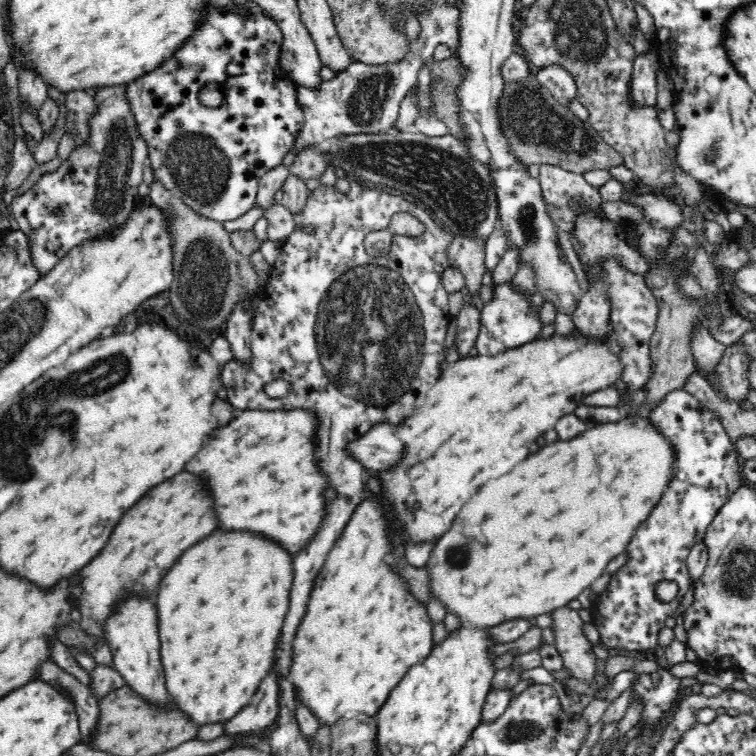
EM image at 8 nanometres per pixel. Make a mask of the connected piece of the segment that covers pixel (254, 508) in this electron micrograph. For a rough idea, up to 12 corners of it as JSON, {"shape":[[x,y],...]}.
{"shape":[[242,411],[186,464],[218,528],[298,552],[325,520],[317,416]]}

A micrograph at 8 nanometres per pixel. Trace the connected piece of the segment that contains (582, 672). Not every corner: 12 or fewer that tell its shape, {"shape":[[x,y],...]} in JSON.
{"shape":[[578,610],[551,612],[555,649],[595,691],[596,659]]}

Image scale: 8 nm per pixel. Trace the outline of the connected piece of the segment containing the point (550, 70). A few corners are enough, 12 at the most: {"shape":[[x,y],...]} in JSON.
{"shape":[[562,65],[533,72],[562,106],[576,98],[576,83]]}

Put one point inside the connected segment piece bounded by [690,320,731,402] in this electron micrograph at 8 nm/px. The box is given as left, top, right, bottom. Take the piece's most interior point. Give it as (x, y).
(707, 352)

